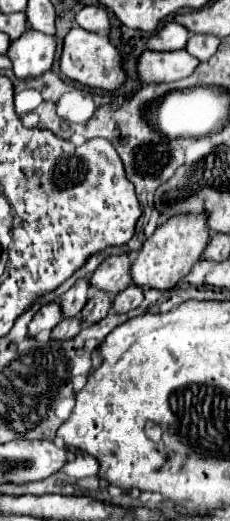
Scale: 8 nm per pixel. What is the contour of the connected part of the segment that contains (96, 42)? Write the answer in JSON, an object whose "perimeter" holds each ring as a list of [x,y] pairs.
{"perimeter":[[[80,26],[70,28],[70,32],[64,38],[62,56],[60,56],[60,70],[66,78],[90,86],[90,88],[104,88],[114,90],[124,82],[124,72],[120,68],[120,52],[110,44],[106,36],[88,32]]]}

